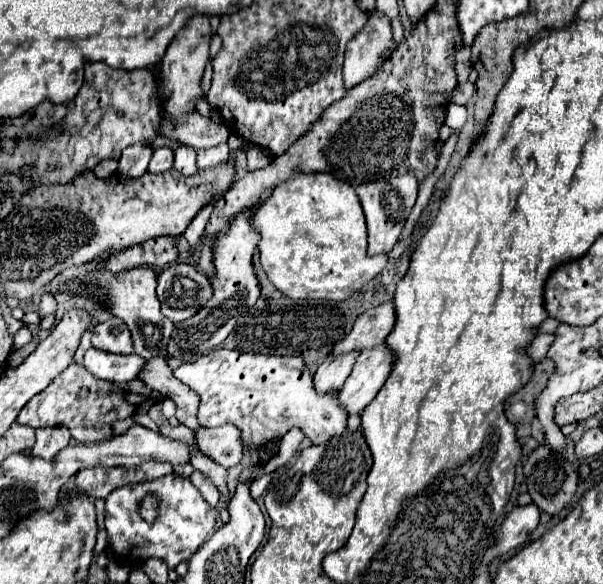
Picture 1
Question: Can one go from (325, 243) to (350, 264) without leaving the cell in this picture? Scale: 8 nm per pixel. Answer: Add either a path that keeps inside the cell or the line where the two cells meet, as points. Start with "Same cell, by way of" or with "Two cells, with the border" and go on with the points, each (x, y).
Same cell, by way of (336, 245), (344, 254)

